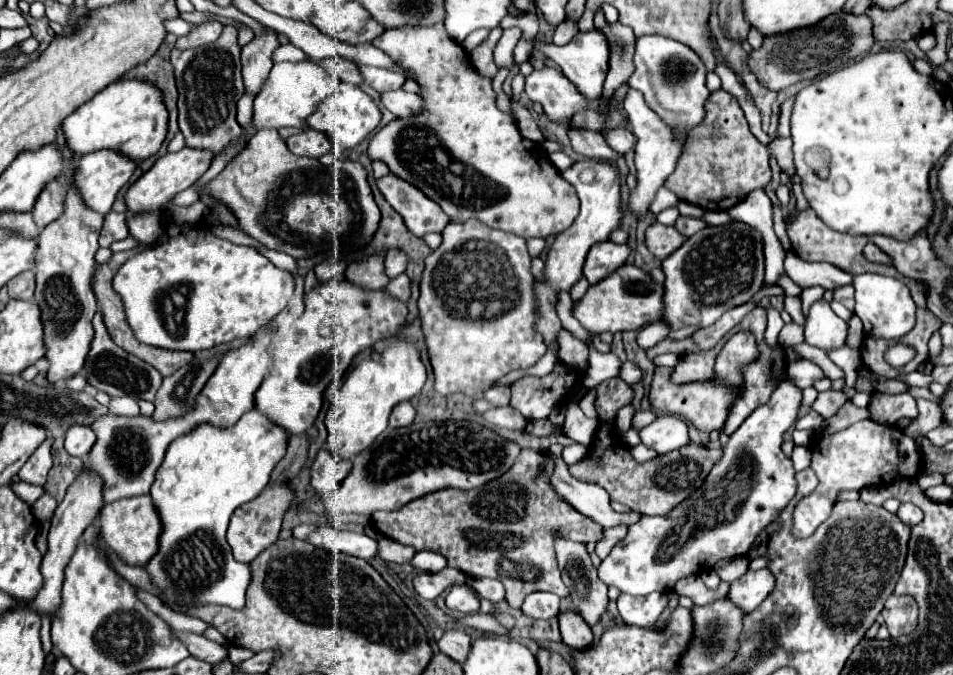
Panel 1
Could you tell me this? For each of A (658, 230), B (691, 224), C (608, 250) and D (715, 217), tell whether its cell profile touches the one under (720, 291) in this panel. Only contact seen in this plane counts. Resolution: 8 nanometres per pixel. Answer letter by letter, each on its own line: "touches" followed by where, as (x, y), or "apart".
A: touches (674, 250)
B: touches (696, 232)
C: apart
D: touches (719, 224)

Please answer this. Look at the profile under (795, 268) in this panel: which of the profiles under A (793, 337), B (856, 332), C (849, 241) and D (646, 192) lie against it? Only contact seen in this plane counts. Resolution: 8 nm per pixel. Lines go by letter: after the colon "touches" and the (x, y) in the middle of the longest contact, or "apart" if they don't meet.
A: apart
B: apart
C: touches (822, 261)
D: apart

